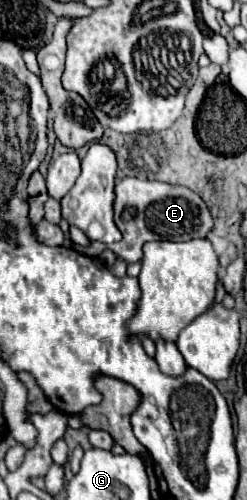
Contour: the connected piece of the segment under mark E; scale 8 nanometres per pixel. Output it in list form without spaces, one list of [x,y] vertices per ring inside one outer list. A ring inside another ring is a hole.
[[[138,178],[118,180],[116,202],[114,202],[114,222],[118,230],[122,232],[120,242],[114,242],[110,246],[94,242],[88,248],[74,244],[74,248],[90,256],[98,256],[104,248],[110,248],[118,258],[132,264],[132,262],[140,262],[144,242],[150,242],[150,240],[182,242],[182,240],[192,240],[192,238],[206,238],[206,234],[210,232],[214,224],[204,200],[190,188],[172,186],[164,182],[152,182],[152,180],[138,180]]]

